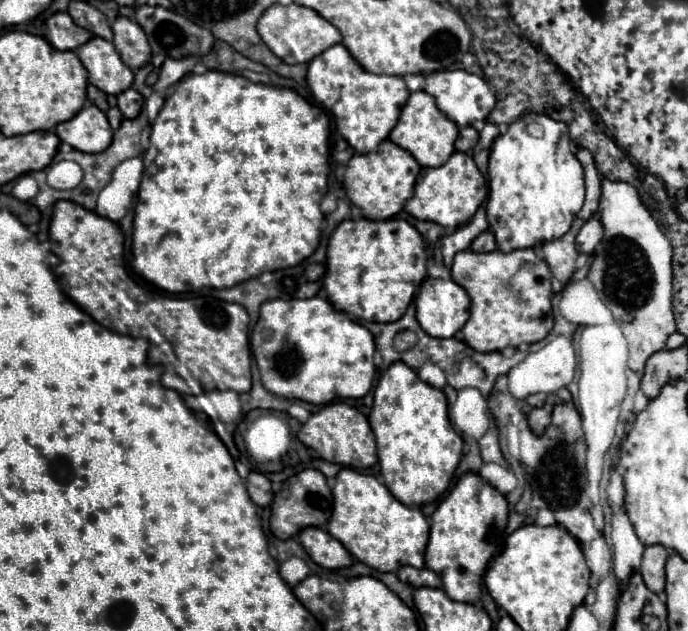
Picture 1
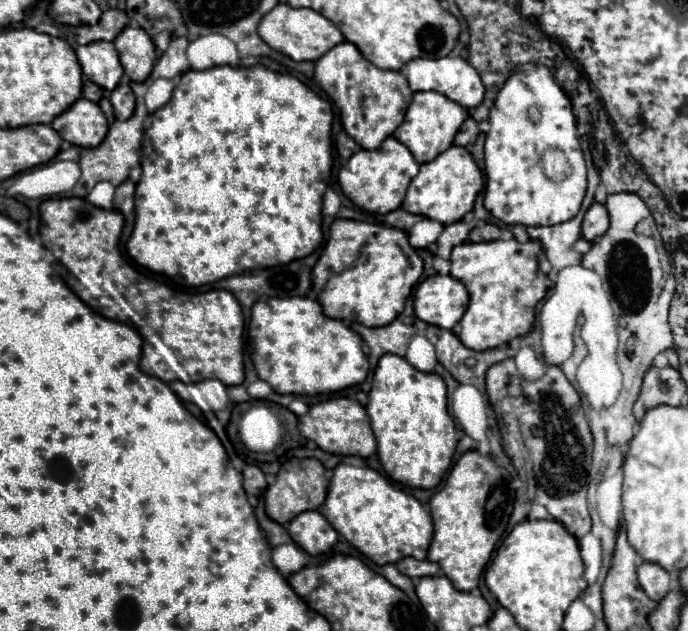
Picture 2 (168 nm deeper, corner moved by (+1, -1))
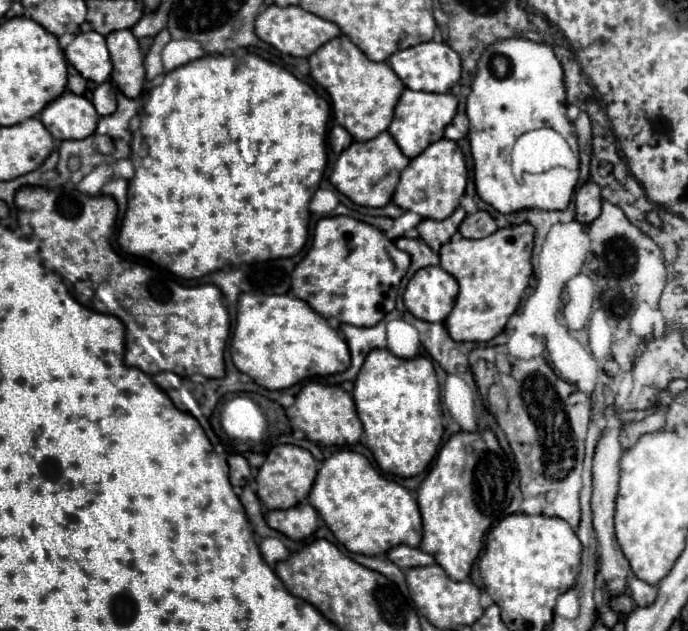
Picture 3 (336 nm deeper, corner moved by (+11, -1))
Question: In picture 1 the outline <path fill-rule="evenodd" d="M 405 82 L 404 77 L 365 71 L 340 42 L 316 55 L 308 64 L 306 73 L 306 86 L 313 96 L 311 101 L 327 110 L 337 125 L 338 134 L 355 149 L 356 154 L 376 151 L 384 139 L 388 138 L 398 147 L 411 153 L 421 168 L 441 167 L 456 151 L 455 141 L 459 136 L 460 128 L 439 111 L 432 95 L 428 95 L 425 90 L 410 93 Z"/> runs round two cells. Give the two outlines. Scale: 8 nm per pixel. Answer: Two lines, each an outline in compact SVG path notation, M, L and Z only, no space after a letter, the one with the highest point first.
M340 42L328 47L320 55L316 55L308 64L306 73L306 86L308 86L313 96L311 101L327 110L334 119L335 125L337 125L338 134L355 149L356 154L376 151L376 148L384 139L389 138L391 130L397 124L404 103L406 103L410 95L405 82L404 77L365 71L363 67L353 60L350 51L347 51L347 48Z
M425 90L411 92L401 110L400 117L391 130L389 140L403 150L413 155L414 159L425 167L441 167L455 153L455 141L459 136L460 128L453 123L442 111L439 111L435 98L428 95Z

